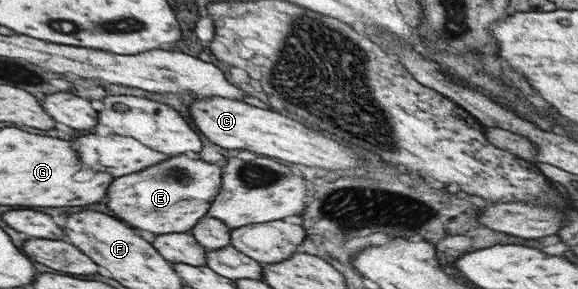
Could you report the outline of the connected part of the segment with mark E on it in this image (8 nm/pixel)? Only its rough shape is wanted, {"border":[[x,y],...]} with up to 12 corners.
{"border":[[176,155],[116,178],[108,208],[152,234],[188,232],[222,167]]}

